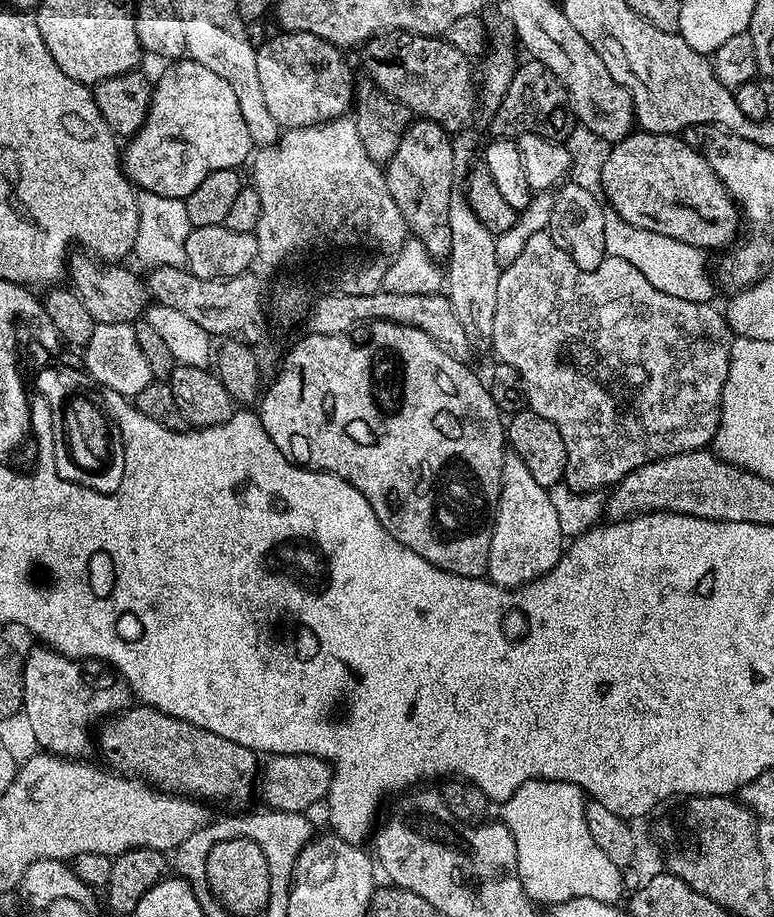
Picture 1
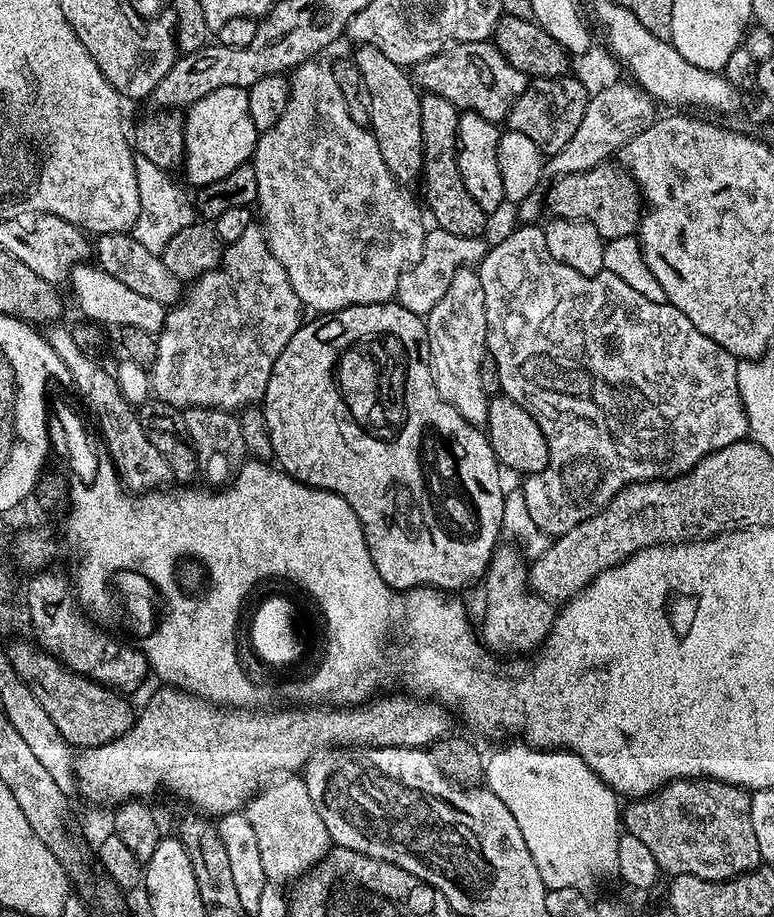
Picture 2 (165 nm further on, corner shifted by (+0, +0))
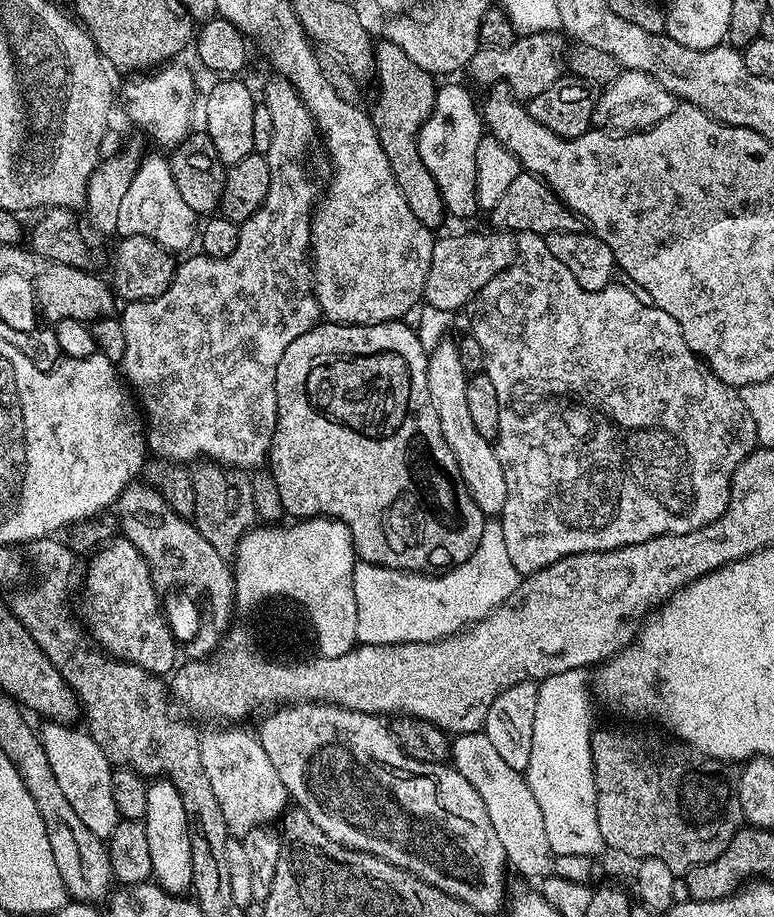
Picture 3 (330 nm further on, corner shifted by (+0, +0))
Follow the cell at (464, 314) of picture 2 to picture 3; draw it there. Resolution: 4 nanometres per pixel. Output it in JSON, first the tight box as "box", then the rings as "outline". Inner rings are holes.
{"box":[428,338,506,518],"outline":[[[445,338],[428,357],[428,389],[434,410],[438,414],[438,422],[442,426],[442,434],[450,450],[454,450],[454,458],[458,462],[458,470],[468,487],[468,493],[485,517],[492,518],[503,513],[506,506],[506,478],[502,478],[502,466],[498,462],[493,441],[485,438],[470,418],[466,402],[470,372],[464,369],[464,362],[466,360],[460,353],[459,343],[455,339],[452,341],[452,338]]]}

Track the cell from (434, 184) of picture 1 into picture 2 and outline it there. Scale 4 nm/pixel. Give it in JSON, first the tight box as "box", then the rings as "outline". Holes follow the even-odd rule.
{"box":[354,44,424,181],"outline":[[[362,44],[355,51],[354,62],[362,74],[364,95],[368,101],[368,124],[382,150],[382,158],[386,158],[386,166],[396,180],[419,181],[424,171],[421,93],[413,77],[409,73],[407,76],[401,65],[390,62],[390,58],[380,50],[374,50],[374,46]]]}

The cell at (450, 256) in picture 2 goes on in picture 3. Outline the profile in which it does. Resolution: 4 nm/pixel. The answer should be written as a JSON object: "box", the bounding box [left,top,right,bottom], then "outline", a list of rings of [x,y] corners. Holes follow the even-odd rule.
{"box":[423,230,516,313],"outline":[[[492,230],[489,236],[484,232],[472,232],[469,236],[439,237],[426,274],[423,303],[451,313],[455,313],[456,308],[471,305],[482,286],[511,266],[515,256],[516,236],[503,230]]]}

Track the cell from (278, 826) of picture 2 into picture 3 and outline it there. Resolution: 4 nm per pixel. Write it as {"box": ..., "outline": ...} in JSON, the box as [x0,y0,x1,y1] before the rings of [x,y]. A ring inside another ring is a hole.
{"box":[200,726,290,838],"outline":[[[216,726],[220,728],[208,728],[203,729],[200,732],[200,753],[202,754],[202,766],[206,770],[206,775],[210,777],[210,786],[214,790],[214,798],[218,798],[218,807],[222,809],[222,818],[226,818],[228,823],[229,833],[233,837],[243,838],[252,828],[257,826],[268,826],[271,825],[271,820],[279,821],[283,817],[286,809],[290,804],[290,797],[286,786],[282,782],[282,778],[278,778],[278,770],[274,770],[273,764],[270,762],[269,756],[266,754],[266,750],[262,750],[259,739],[255,735],[252,736],[247,732],[246,729],[240,728],[244,726]]]}

